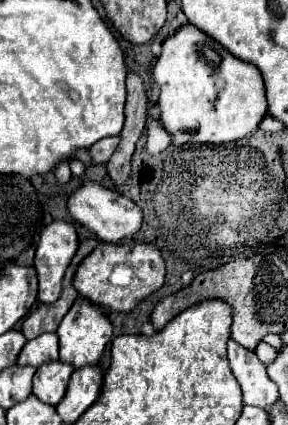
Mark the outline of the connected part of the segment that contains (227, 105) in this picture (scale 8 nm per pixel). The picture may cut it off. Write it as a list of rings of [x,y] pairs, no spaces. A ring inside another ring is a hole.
[[[182,25],[174,37],[168,37],[162,45],[162,53],[152,67],[152,79],[160,85],[160,121],[164,123],[166,131],[174,137],[174,145],[184,143],[230,143],[238,141],[250,133],[254,133],[268,113],[266,91],[264,91],[264,77],[260,69],[252,63],[234,57],[228,49],[224,49],[218,41],[208,37],[194,25]]]

